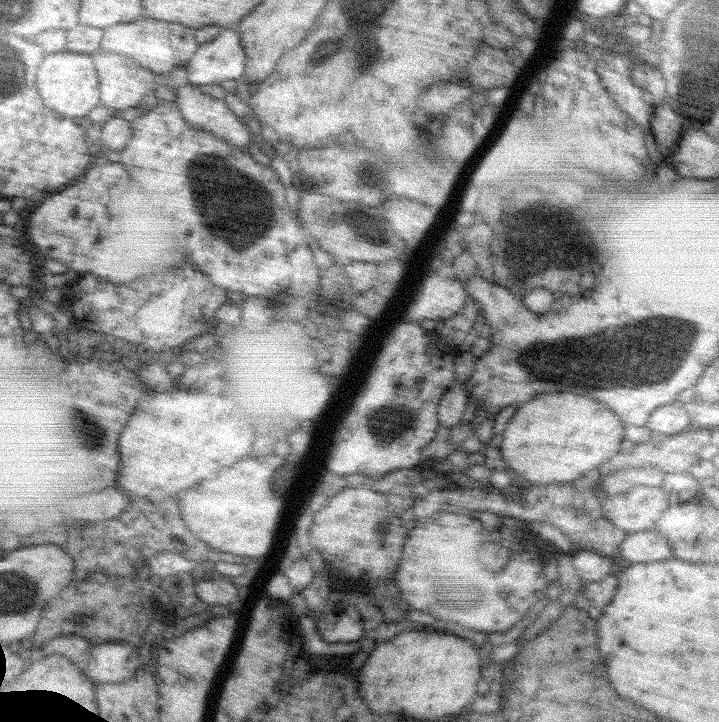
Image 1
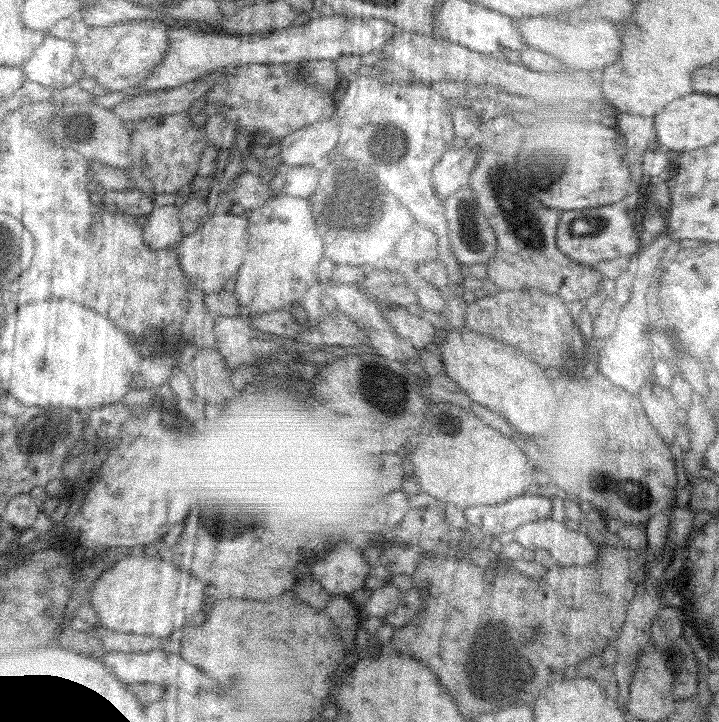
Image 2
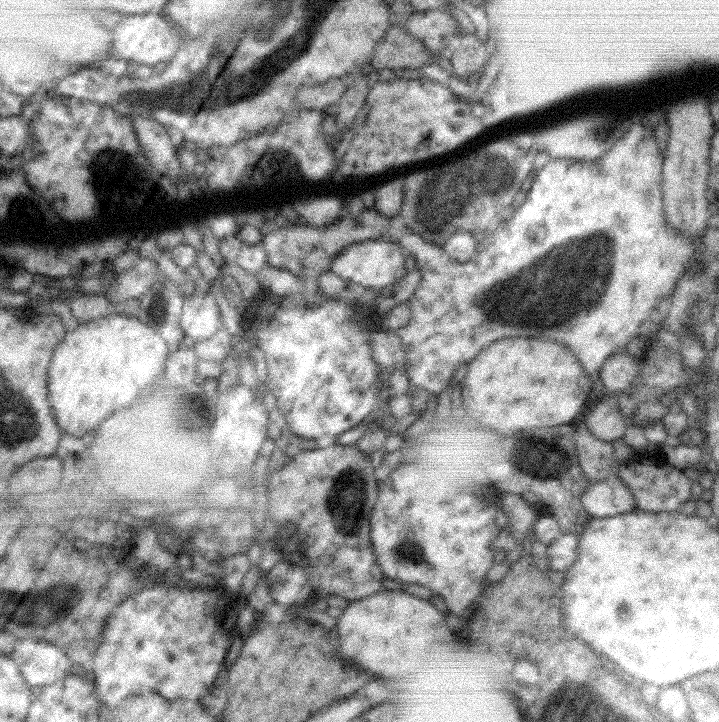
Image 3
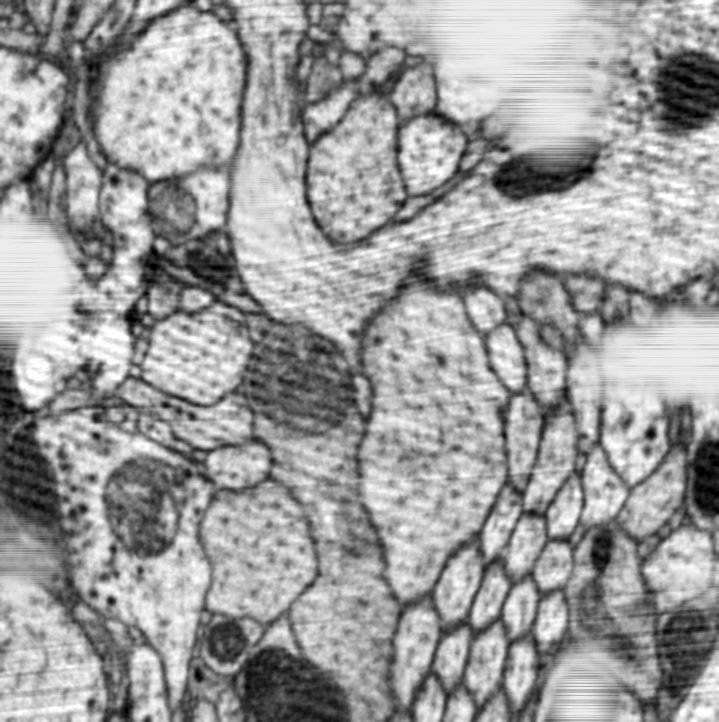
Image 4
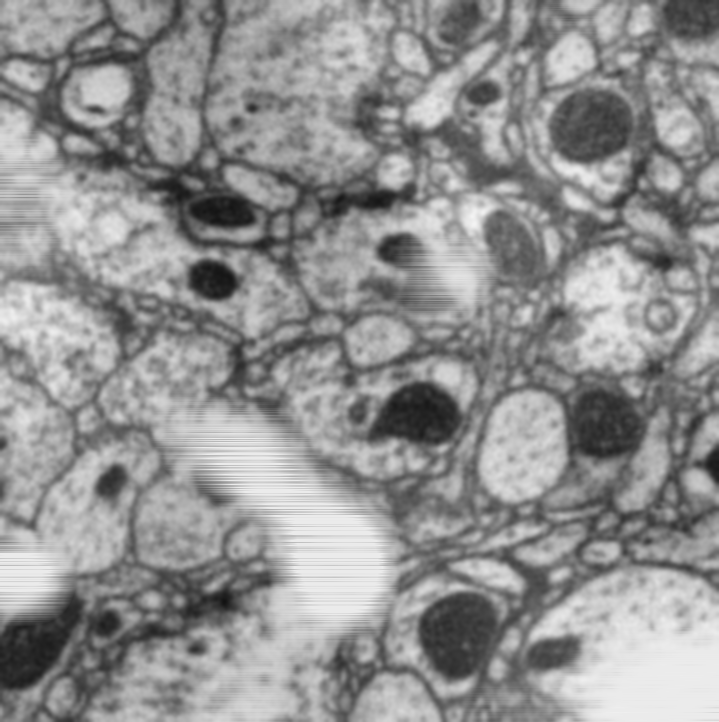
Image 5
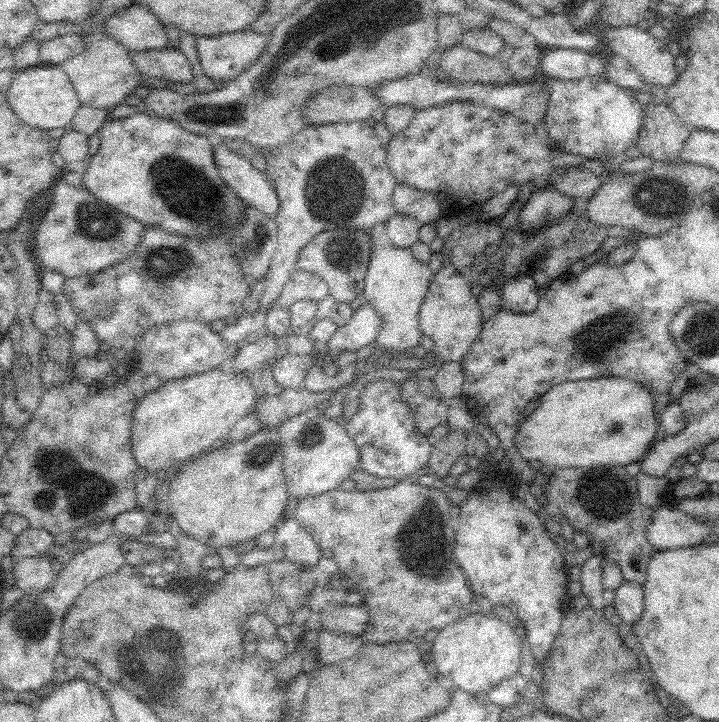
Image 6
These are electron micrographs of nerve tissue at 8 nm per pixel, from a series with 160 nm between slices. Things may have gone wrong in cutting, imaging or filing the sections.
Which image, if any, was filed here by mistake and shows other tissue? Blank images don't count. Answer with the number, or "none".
4

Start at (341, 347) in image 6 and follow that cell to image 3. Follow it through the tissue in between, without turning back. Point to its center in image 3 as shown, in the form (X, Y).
(587, 252)

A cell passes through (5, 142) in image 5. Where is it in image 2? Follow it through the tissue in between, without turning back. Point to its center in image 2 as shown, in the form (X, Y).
(684, 21)

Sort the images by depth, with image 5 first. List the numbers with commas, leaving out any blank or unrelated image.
5, 1, 3, 6, 2

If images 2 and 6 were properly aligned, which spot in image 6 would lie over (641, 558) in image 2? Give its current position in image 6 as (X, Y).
(40, 549)

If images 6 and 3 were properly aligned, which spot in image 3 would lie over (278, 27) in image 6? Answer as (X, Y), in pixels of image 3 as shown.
(224, 5)

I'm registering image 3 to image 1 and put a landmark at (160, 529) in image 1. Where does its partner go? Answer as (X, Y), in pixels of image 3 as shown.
(77, 497)

